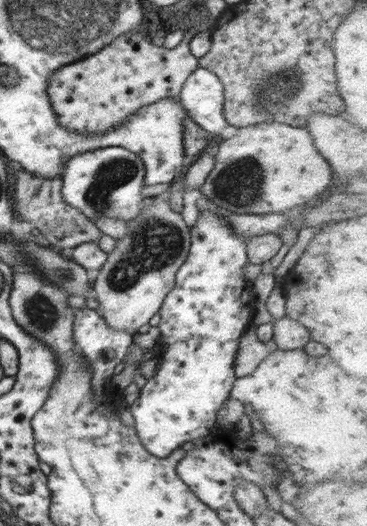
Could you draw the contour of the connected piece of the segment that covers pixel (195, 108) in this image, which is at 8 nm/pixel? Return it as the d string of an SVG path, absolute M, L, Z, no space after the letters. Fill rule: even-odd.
M197 69L186 79L178 101L187 117L211 135L220 135L228 125L223 114L224 89L214 73Z

